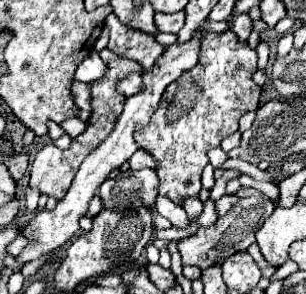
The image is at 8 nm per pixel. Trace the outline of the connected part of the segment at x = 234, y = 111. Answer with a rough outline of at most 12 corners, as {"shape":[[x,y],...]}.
{"shape":[[207,33],[135,141],[159,193],[199,195],[207,151],[259,107],[257,53]]}

